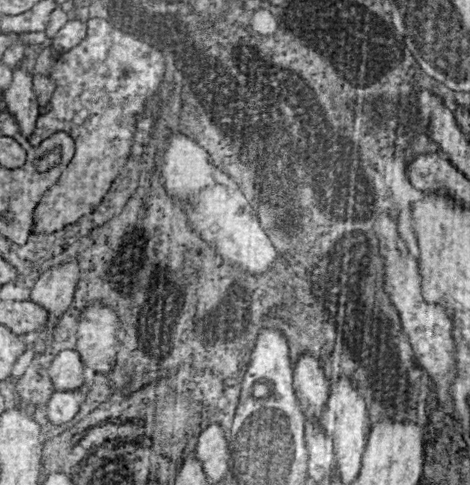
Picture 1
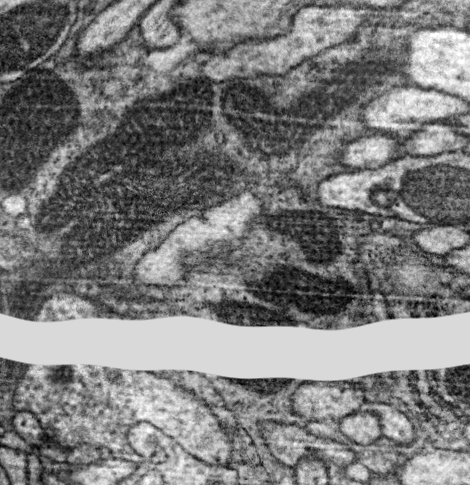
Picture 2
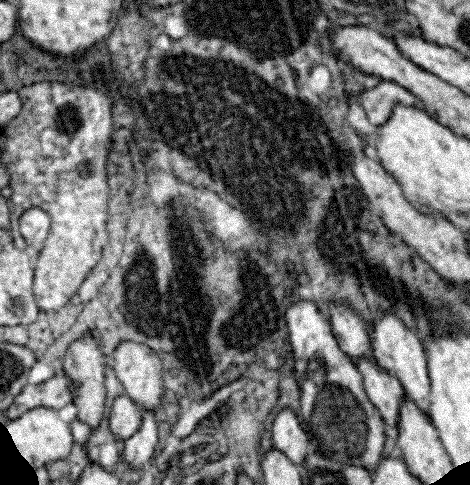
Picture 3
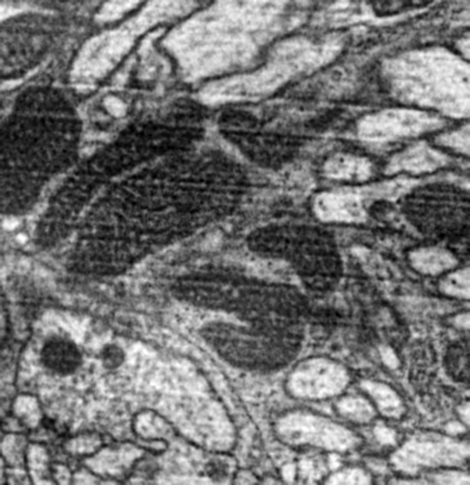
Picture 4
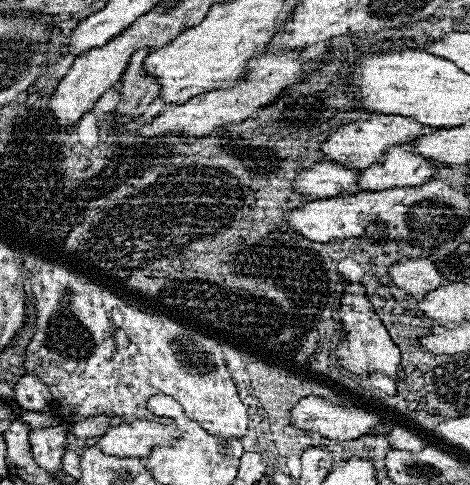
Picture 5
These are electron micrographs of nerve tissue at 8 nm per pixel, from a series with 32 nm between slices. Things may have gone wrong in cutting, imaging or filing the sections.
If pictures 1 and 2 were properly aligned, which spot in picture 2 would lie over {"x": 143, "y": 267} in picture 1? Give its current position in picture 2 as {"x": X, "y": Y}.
{"x": 262, "y": 307}

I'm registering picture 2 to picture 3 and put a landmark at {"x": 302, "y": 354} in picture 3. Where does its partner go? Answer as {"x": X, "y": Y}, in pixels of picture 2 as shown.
{"x": 364, "y": 203}

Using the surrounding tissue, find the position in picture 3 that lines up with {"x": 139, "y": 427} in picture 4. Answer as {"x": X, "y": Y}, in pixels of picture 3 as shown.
{"x": 28, "y": 218}

